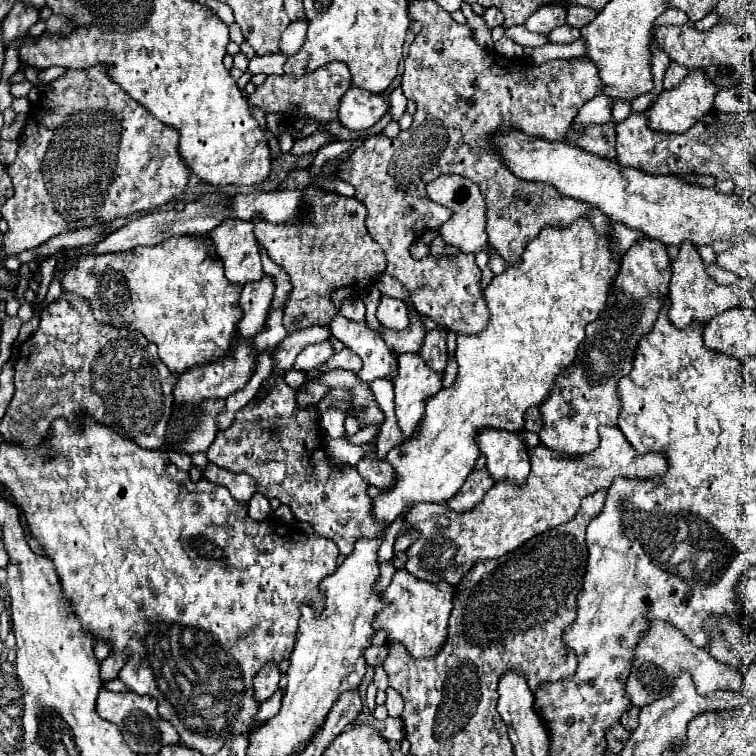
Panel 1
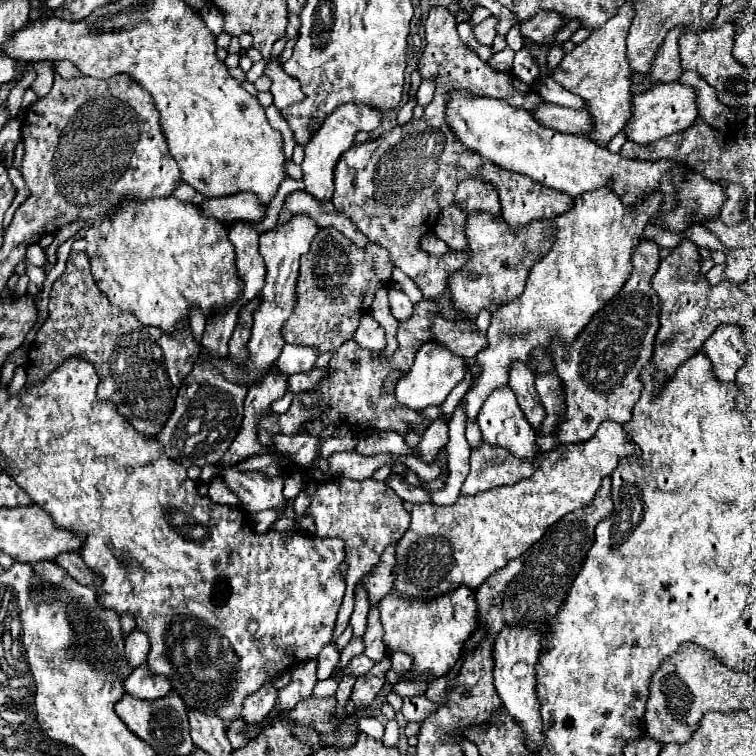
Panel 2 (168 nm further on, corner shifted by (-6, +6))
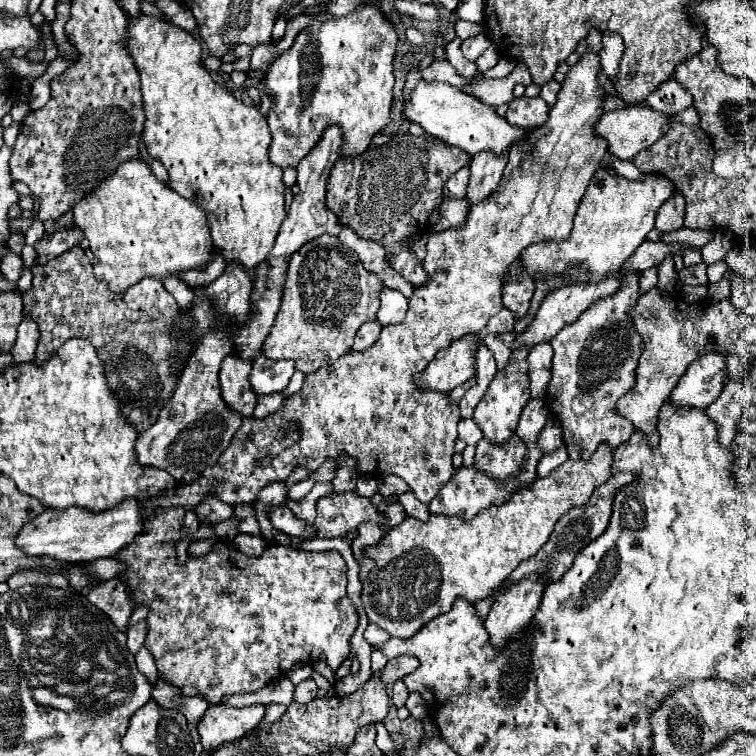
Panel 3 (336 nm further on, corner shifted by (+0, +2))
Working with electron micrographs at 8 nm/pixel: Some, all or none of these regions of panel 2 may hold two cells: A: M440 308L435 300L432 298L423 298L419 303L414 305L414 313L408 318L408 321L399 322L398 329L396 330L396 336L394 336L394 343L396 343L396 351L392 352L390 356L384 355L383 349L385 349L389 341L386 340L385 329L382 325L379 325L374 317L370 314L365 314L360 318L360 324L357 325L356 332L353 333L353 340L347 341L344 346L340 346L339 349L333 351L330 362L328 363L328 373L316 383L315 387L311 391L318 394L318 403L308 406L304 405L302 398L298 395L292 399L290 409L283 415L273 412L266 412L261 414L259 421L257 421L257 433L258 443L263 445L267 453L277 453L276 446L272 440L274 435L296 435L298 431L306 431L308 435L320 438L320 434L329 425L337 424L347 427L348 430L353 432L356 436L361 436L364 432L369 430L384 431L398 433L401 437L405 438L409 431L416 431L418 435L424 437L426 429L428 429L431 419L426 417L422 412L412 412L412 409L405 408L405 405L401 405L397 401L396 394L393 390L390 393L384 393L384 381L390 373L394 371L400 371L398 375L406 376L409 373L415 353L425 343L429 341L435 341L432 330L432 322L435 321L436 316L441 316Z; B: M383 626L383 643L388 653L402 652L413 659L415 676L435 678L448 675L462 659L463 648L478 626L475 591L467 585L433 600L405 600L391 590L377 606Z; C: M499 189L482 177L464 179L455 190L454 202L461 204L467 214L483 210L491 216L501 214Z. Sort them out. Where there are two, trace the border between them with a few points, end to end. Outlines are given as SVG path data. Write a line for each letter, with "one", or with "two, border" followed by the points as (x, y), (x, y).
A: two, border (352, 340), (364, 348), (382, 352)
B: one
C: one

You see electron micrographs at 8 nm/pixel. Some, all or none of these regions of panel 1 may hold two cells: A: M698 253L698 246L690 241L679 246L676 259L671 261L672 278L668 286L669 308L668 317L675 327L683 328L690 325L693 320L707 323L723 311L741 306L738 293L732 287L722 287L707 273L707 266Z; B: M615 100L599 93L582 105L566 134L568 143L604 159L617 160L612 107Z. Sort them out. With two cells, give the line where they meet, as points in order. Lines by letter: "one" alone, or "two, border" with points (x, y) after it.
A: one
B: two, border (612, 122), (589, 125), (581, 132), (570, 129)

